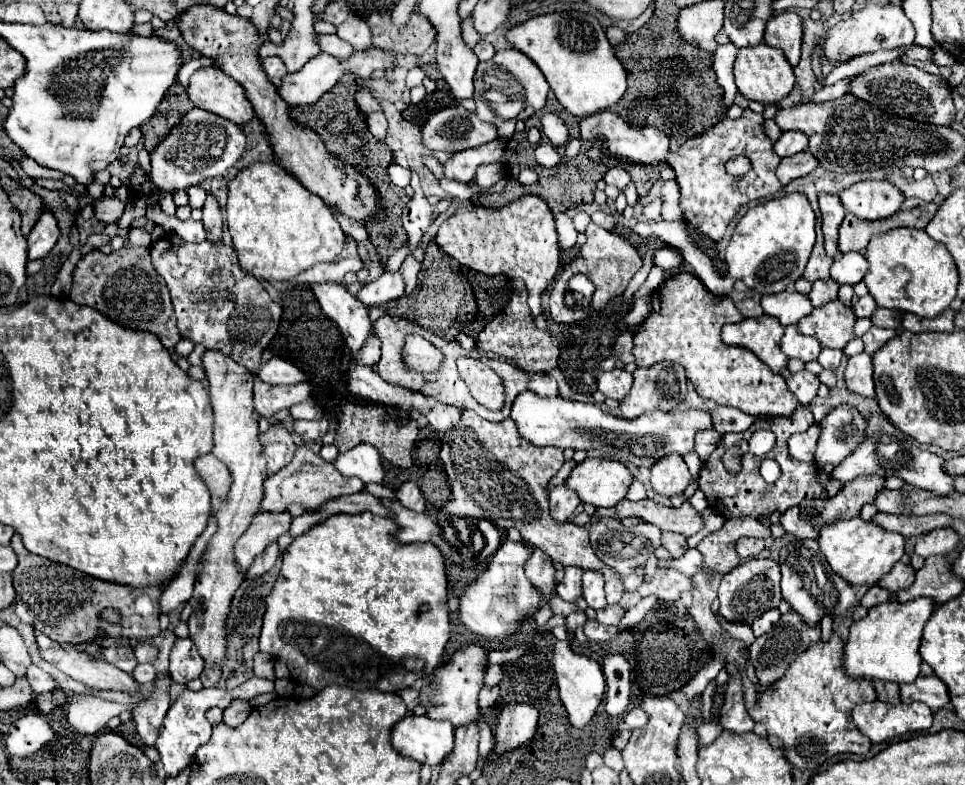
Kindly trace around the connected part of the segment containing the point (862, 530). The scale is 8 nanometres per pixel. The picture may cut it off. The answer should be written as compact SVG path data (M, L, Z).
M862 518L840 520L820 530L820 552L828 560L834 574L844 578L852 586L872 586L904 556L904 536L896 532L886 532L874 522L864 522Z

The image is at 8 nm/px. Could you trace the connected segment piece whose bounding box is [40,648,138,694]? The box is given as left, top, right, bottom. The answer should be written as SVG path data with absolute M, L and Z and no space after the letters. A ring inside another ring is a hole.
M50 648L50 650L40 650L40 656L42 660L50 662L52 666L62 670L70 678L86 684L92 690L116 690L116 692L134 694L138 688L136 680L130 674L86 652Z

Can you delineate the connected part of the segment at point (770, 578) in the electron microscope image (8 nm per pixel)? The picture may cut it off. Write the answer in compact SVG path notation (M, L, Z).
M754 558L748 562L742 562L738 568L728 572L718 590L720 598L720 616L728 622L740 622L740 624L752 624L754 618L758 618L762 612L776 608L782 600L780 596L780 566L778 562L770 558Z

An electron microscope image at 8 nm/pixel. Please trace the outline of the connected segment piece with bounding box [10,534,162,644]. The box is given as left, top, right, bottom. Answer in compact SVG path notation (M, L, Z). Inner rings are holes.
M14 534L10 546L14 548L18 556L18 566L12 572L14 588L16 588L16 614L20 616L20 620L30 624L32 628L44 632L50 640L86 644L94 638L98 630L102 630L102 626L106 626L104 632L108 634L108 638L152 640L160 634L160 626L158 626L158 598L162 594L160 586L148 586L146 590L138 590L138 588L130 588L122 584L96 580L64 564L52 562L42 556L34 556L32 552L24 548L20 534ZM142 592L146 592L146 596L150 596L154 604L154 612L150 616L140 616L134 612L134 600L142 596ZM104 608L118 610L124 616L124 620L120 620L118 624L102 622L98 614Z

